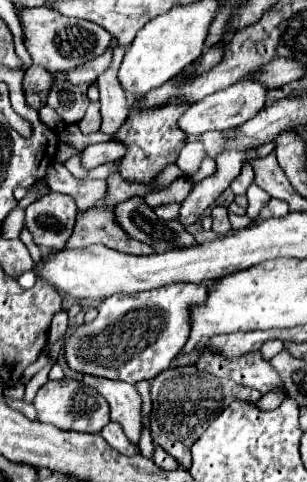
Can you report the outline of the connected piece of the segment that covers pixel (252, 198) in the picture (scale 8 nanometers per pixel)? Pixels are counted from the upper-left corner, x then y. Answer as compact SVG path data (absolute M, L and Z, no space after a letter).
M252 183L250 189L248 189L248 193L246 193L246 197L248 197L248 209L246 209L246 215L248 215L250 221L256 221L260 209L270 201L270 195L268 195L266 191L258 189L256 183Z

